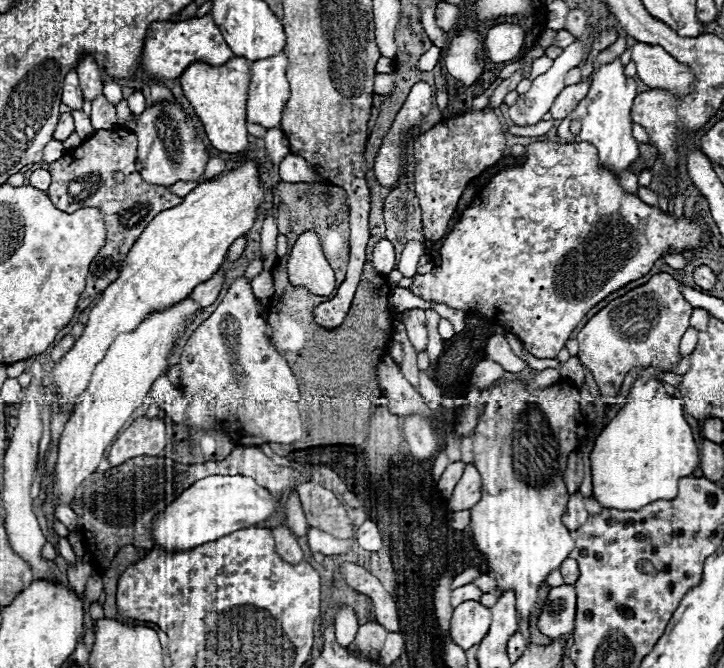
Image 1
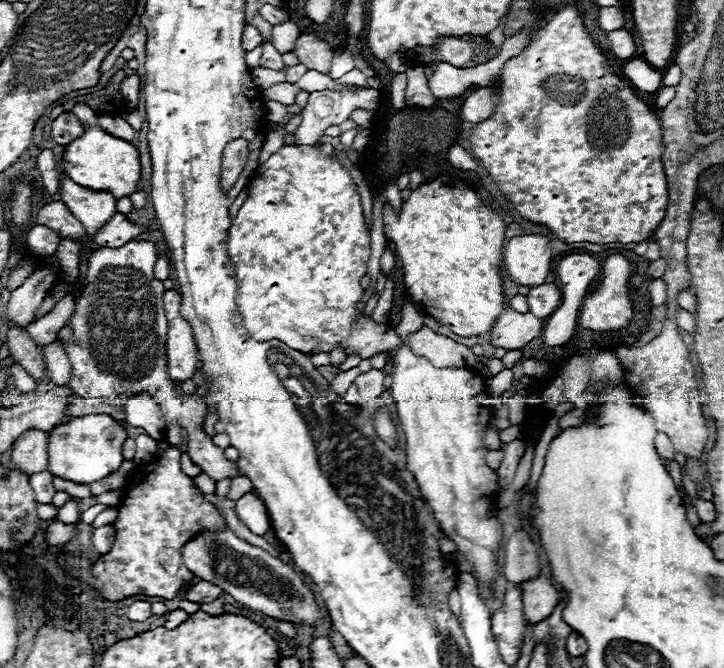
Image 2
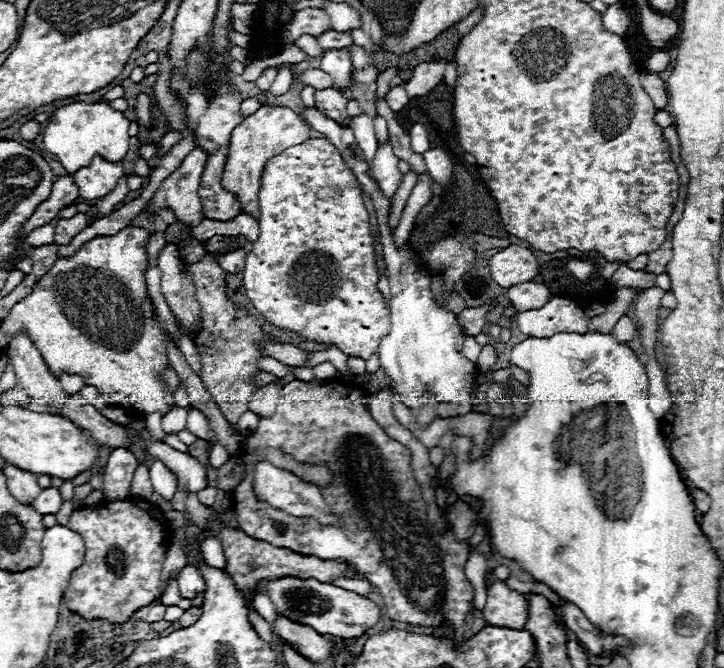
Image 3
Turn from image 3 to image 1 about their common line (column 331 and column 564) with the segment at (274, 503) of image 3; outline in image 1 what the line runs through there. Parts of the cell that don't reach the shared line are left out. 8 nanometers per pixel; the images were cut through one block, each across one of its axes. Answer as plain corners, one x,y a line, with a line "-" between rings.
576,492
568,500
568,506
566,506
566,512
562,516
562,522
566,524
568,530
572,530
572,528
578,528
580,524
584,524
586,518
588,518
588,512
584,510
584,496
580,492

